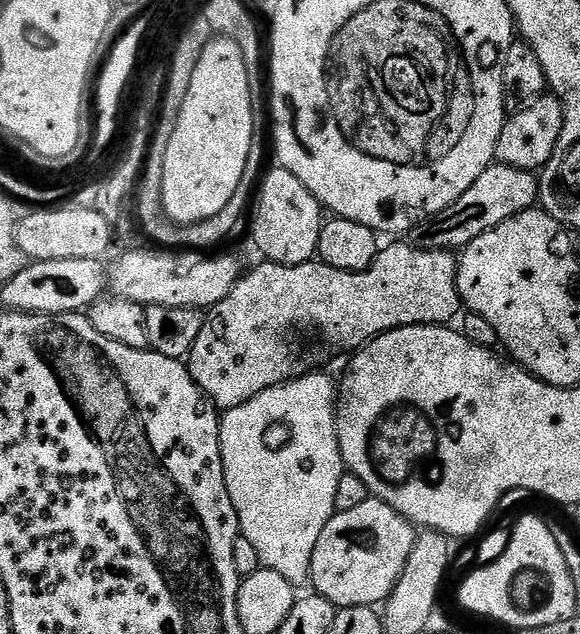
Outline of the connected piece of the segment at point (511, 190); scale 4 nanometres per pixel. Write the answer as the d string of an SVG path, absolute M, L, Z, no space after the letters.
M496 161L486 173L482 173L482 177L478 177L478 181L474 181L474 185L470 185L470 189L466 189L466 193L462 193L462 197L458 197L454 205L413 227L407 232L406 239L412 246L427 251L463 249L474 241L474 237L482 237L482 233L502 225L502 221L533 210L539 198L540 181L533 172Z

